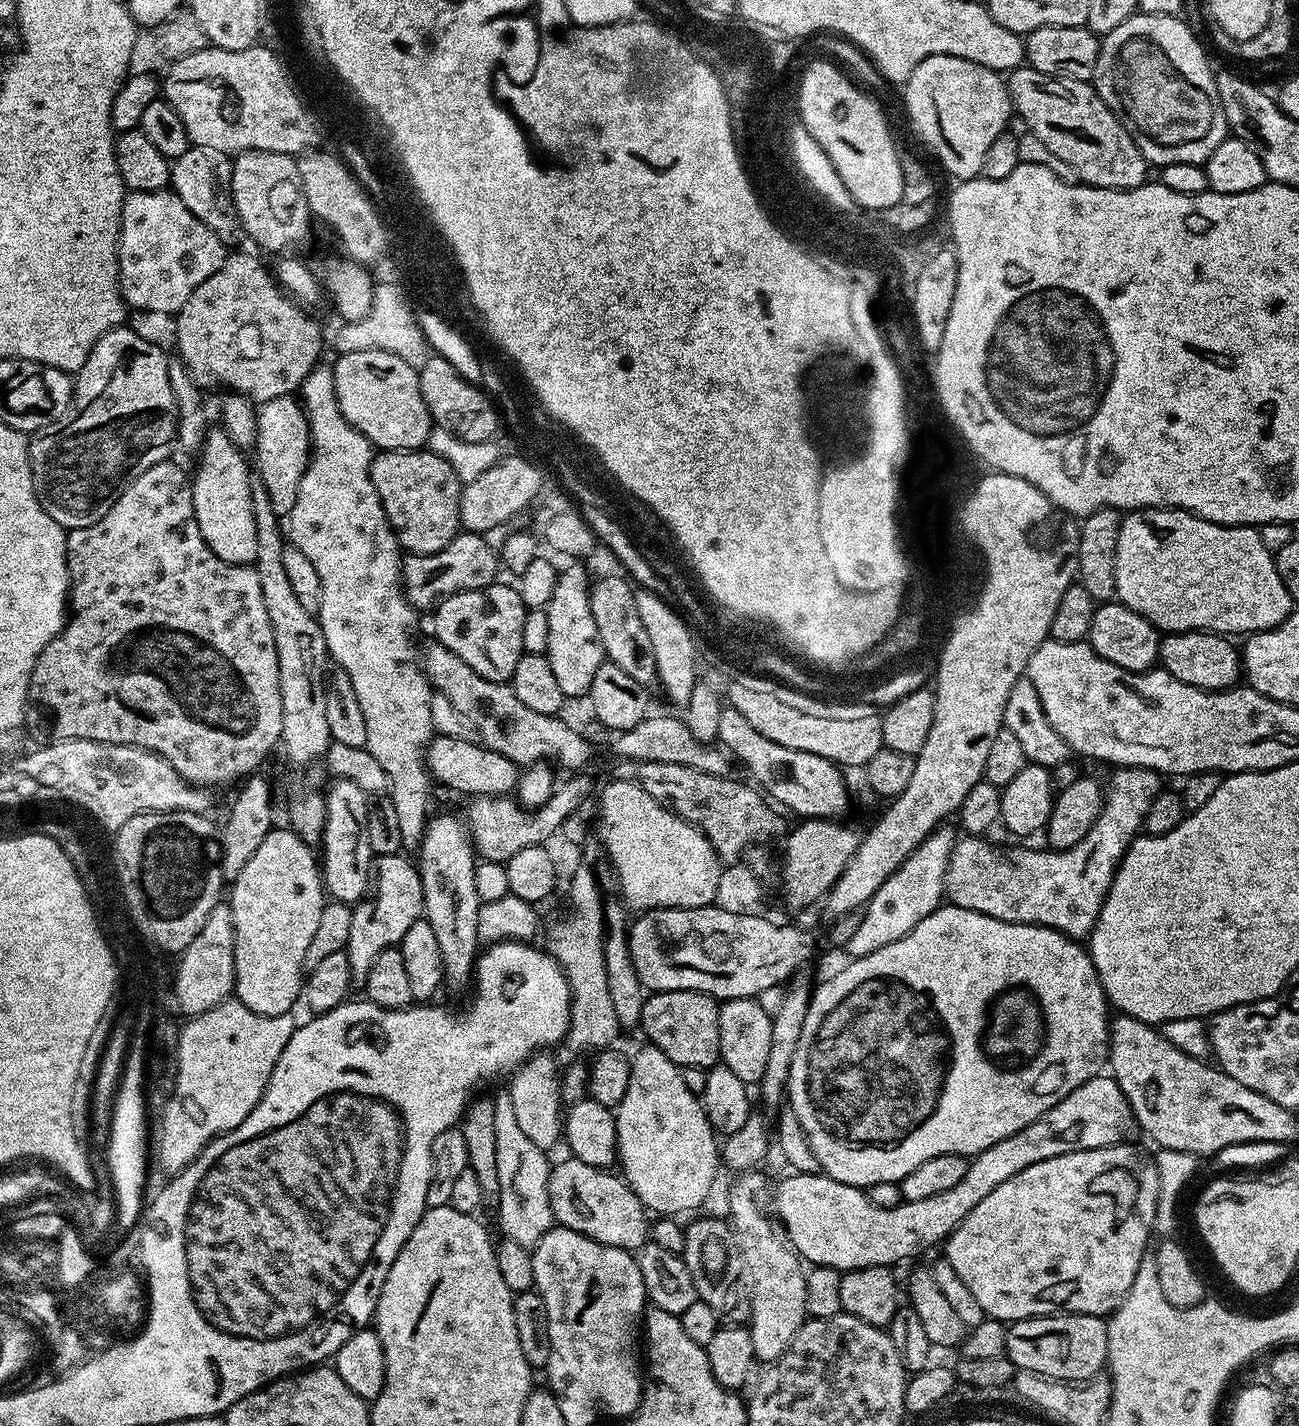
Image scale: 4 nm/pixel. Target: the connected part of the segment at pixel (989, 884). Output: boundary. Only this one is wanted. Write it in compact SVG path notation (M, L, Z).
M1117 767L1104 788L1104 805L1086 838L1078 842L1078 846L1067 848L1064 852L1043 850L1031 852L1028 848L1020 848L1016 852L1016 860L1008 852L992 852L987 839L965 835L957 839L952 847L950 862L944 879L944 891L947 899L957 908L974 910L986 914L990 918L998 918L1015 924L1040 924L1044 928L1058 930L1064 936L1088 938L1096 924L1098 914L1102 910L1108 891L1112 889L1112 879L1120 860L1127 854L1132 841L1143 829L1146 810L1150 810L1150 802L1162 790L1161 773L1151 772L1148 768Z

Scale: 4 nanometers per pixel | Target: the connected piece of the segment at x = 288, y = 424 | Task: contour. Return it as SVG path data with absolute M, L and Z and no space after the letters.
M295 395L276 397L259 405L256 414L256 464L254 460L255 475L262 481L266 494L270 498L270 506L277 516L284 518L290 510L294 510L294 502L298 498L298 486L308 469L308 458L312 455L312 439L308 429L308 414L304 405Z

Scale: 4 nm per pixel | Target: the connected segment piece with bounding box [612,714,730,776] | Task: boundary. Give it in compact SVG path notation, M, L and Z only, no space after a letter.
M645 715L633 728L627 728L615 737L612 748L622 760L638 762L678 762L678 766L690 766L694 770L702 770L715 776L729 775L729 757L719 747L704 744L694 734L690 734L690 726L684 724L679 715L652 716Z

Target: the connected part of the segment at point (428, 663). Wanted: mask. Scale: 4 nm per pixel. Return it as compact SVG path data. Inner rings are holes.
M435 638L429 640L429 644L422 648L422 667L428 683L439 695L450 698L454 710L476 727L483 747L510 758L518 766L529 766L557 756L561 766L569 768L569 773L576 774L587 769L584 767L592 760L592 744L585 733L575 732L566 726L559 715L547 716L538 714L538 710L530 710L530 706L518 702L514 690L507 683L499 684L482 678L482 674L466 666L454 650L442 646Z

